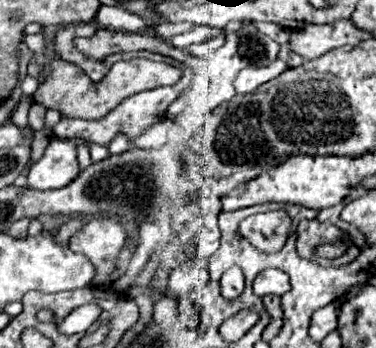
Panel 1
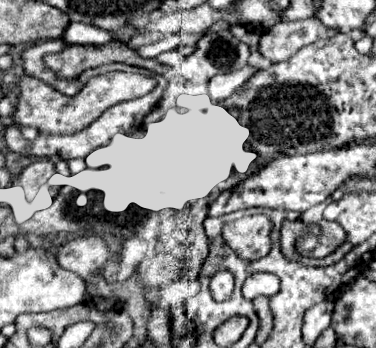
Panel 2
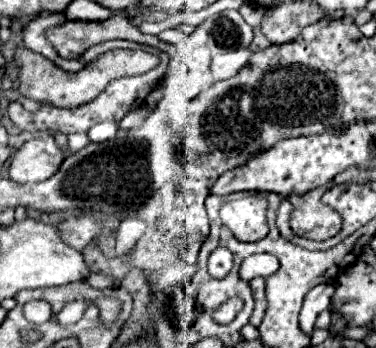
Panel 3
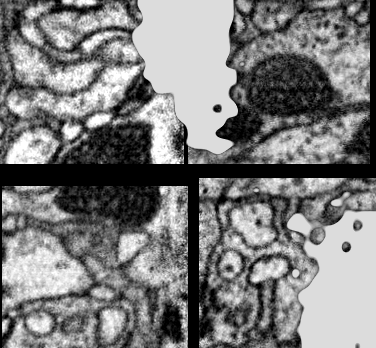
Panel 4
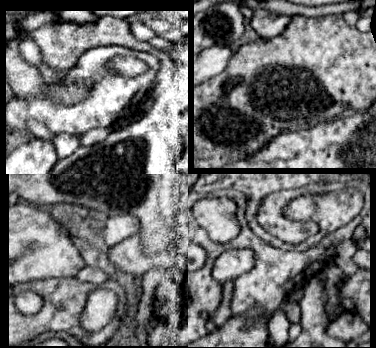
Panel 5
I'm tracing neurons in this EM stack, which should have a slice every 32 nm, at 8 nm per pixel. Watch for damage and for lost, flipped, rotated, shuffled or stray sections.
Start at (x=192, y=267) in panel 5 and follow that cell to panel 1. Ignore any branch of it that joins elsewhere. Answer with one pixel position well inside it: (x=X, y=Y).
(x=233, y=283)

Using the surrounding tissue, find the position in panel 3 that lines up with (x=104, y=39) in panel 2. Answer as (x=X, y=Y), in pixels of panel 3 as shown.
(x=109, y=16)

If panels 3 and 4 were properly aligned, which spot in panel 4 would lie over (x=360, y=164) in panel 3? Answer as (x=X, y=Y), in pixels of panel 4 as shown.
(x=353, y=153)

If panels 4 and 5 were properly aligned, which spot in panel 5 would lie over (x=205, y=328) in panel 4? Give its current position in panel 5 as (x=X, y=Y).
(x=183, y=320)

